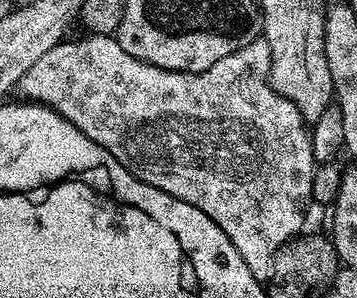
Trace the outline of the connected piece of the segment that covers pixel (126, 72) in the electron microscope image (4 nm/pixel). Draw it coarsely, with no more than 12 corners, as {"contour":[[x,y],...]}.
{"contour":[[265,38],[203,72],[67,39],[18,83],[250,275],[316,161]]}

